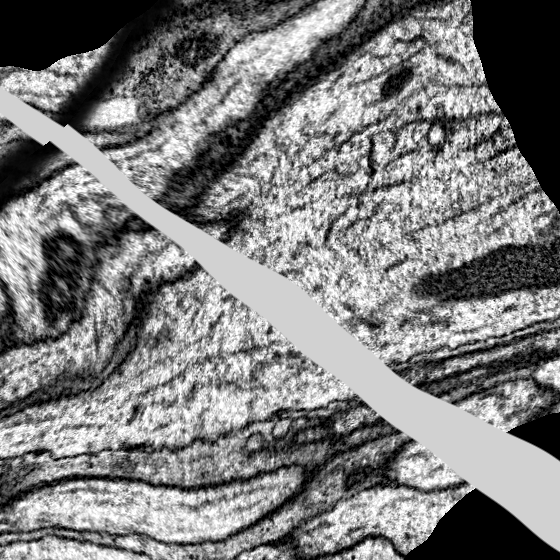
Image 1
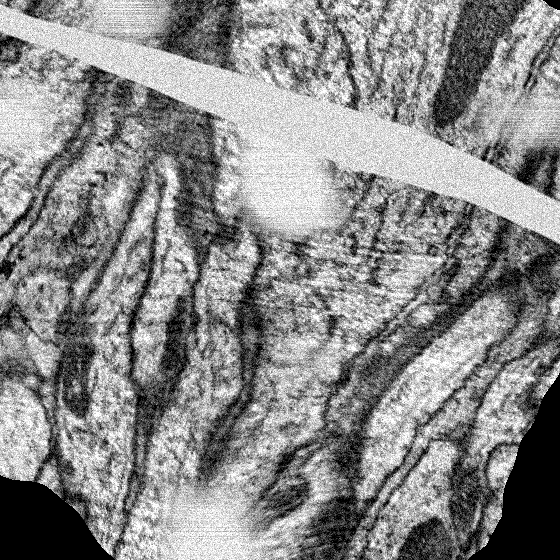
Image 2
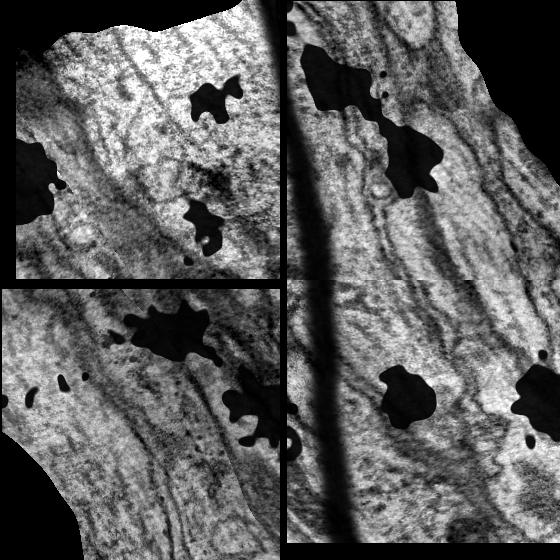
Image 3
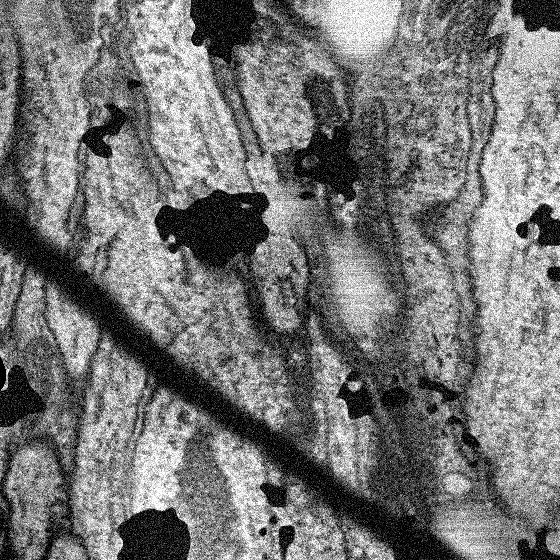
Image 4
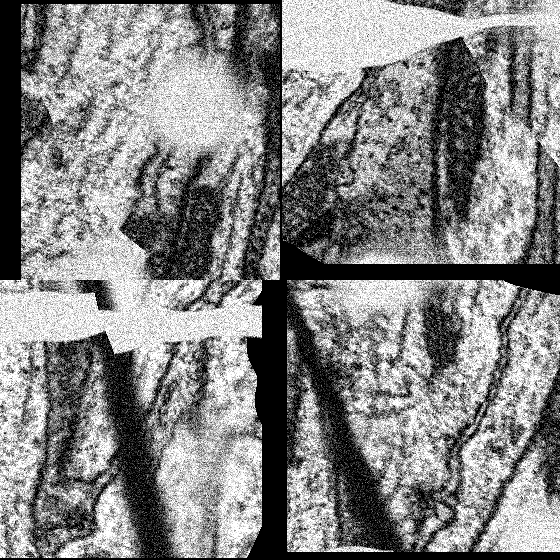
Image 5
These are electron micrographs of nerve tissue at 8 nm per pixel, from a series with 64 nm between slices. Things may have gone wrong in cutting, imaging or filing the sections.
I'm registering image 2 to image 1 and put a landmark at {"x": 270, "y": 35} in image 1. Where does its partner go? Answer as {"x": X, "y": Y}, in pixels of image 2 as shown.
{"x": 167, "y": 6}

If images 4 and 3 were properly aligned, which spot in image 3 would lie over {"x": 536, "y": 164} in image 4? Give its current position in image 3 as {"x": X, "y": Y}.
{"x": 127, "y": 540}

